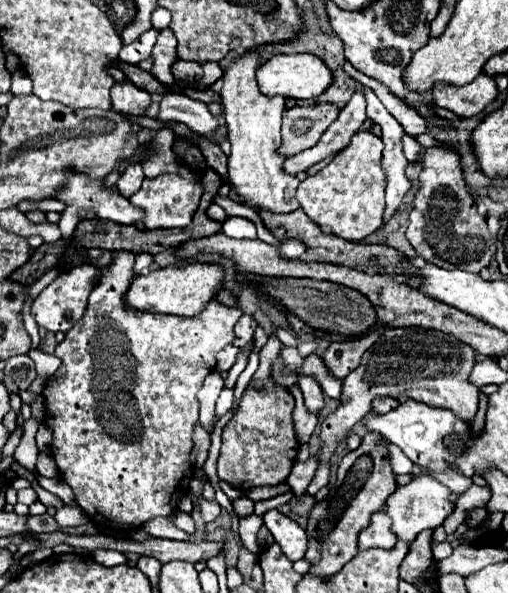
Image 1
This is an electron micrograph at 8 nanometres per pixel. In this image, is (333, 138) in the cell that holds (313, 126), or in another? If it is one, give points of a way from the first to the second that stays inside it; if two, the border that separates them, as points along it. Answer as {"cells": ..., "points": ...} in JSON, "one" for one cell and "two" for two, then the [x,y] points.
{"cells":"two","points":[[287,158],[297,155],[300,151],[314,147],[326,132],[326,129],[338,118],[340,109]]}

